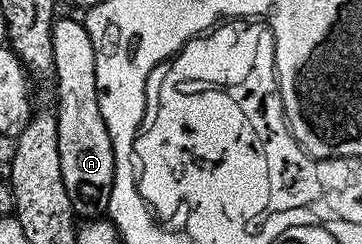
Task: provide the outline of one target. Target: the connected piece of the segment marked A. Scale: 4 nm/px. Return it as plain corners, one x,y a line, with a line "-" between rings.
57,17
52,23
52,43
52,73
56,82
54,113
58,124
58,160
62,164
62,180
77,215
84,220
95,220
108,212
110,188
114,184
114,148
110,144
110,132
106,132
106,120
102,120
102,112
98,108
94,44
79,17

